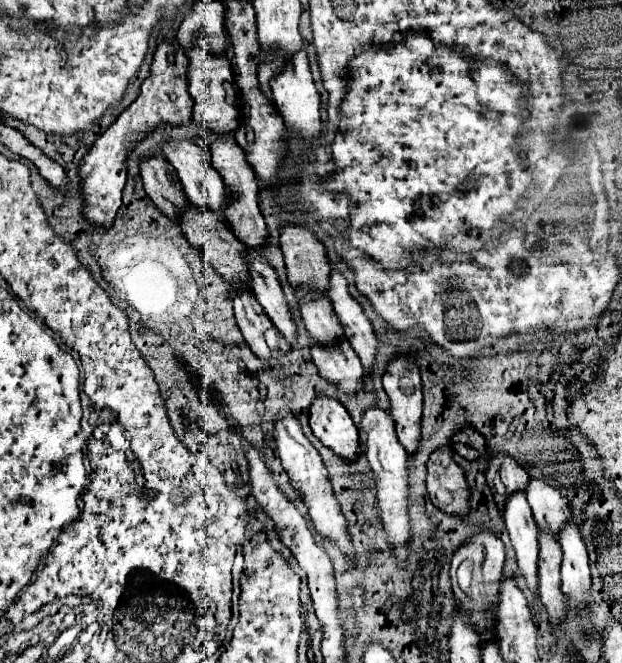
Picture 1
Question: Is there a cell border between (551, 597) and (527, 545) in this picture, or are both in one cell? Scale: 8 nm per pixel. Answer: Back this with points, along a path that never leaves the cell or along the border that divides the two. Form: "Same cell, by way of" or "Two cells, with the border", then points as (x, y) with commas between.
Two cells, with the border (539, 529), (539, 556), (537, 563), (539, 595)

